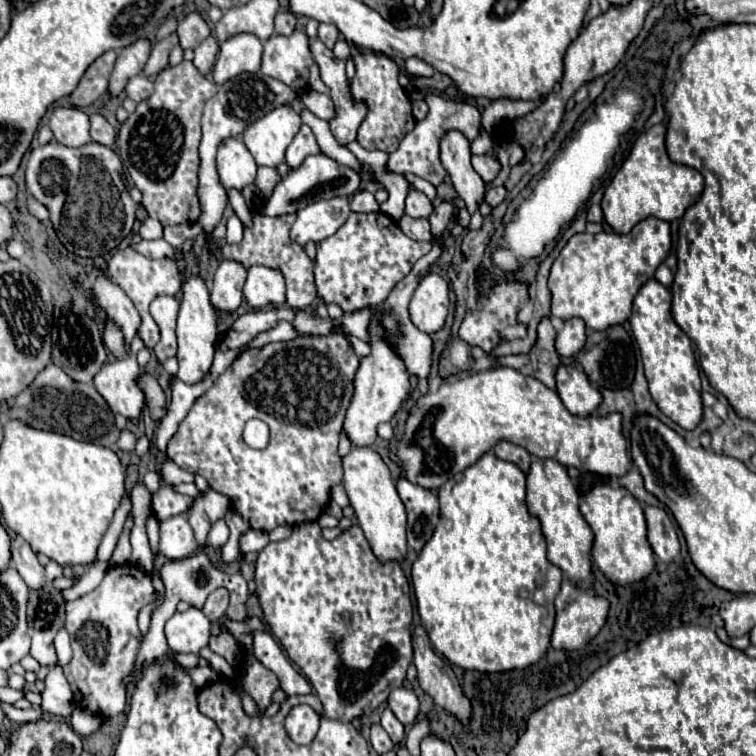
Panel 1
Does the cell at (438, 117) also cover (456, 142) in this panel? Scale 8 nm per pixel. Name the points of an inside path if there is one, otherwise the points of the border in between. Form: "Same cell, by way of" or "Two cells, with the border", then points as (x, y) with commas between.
Two cells, with the border (447, 176), (446, 170), (443, 168), (439, 158), (440, 139), (449, 130), (459, 130), (471, 141)

